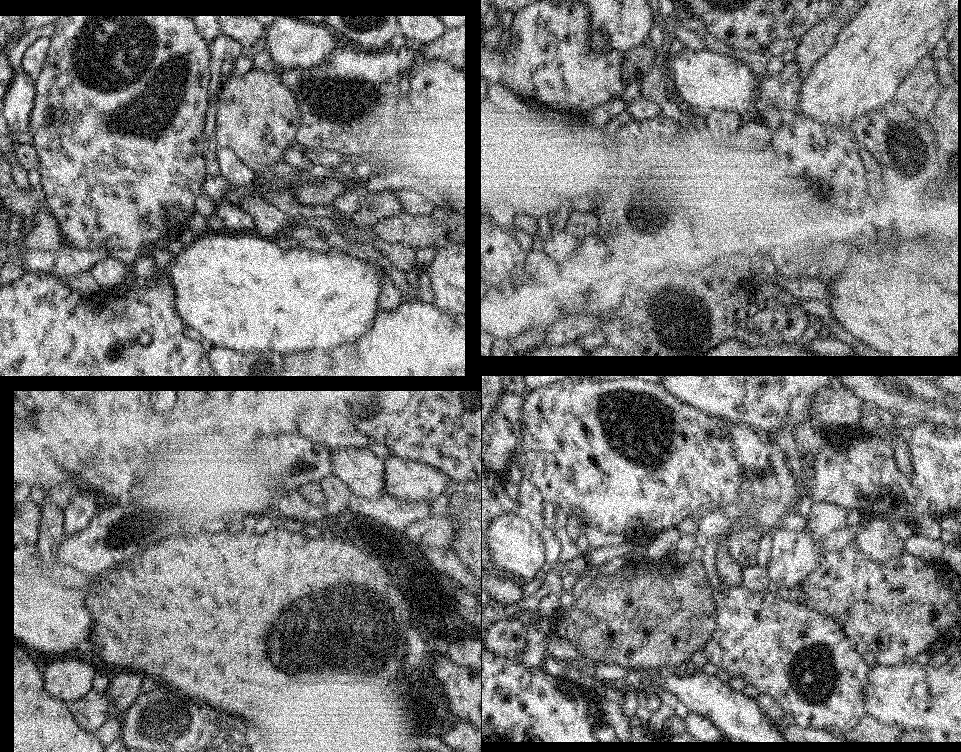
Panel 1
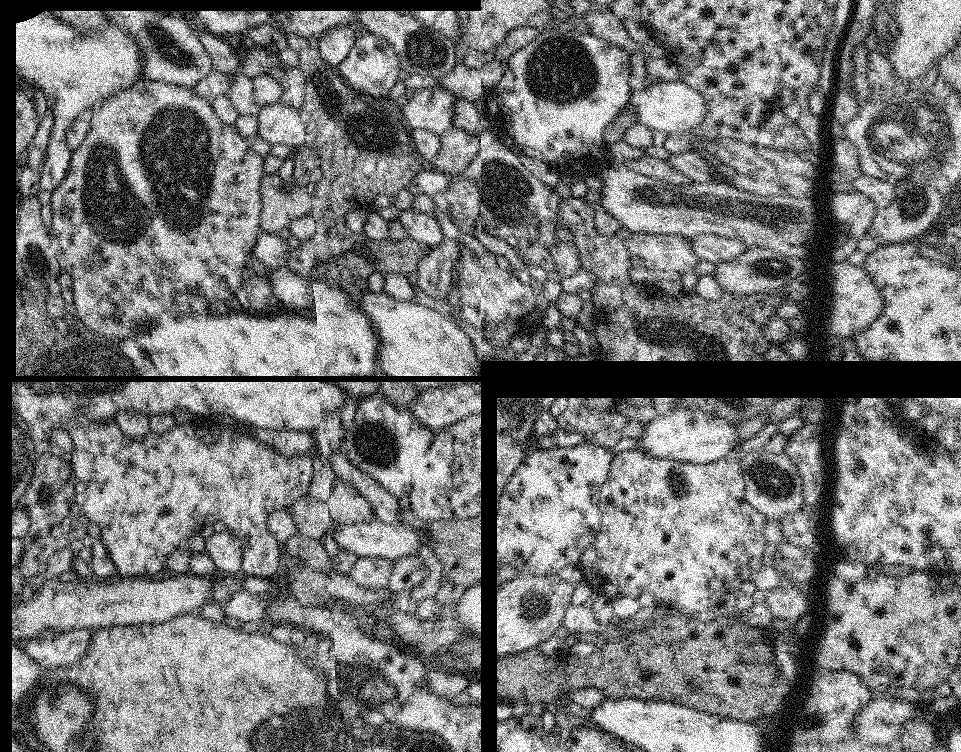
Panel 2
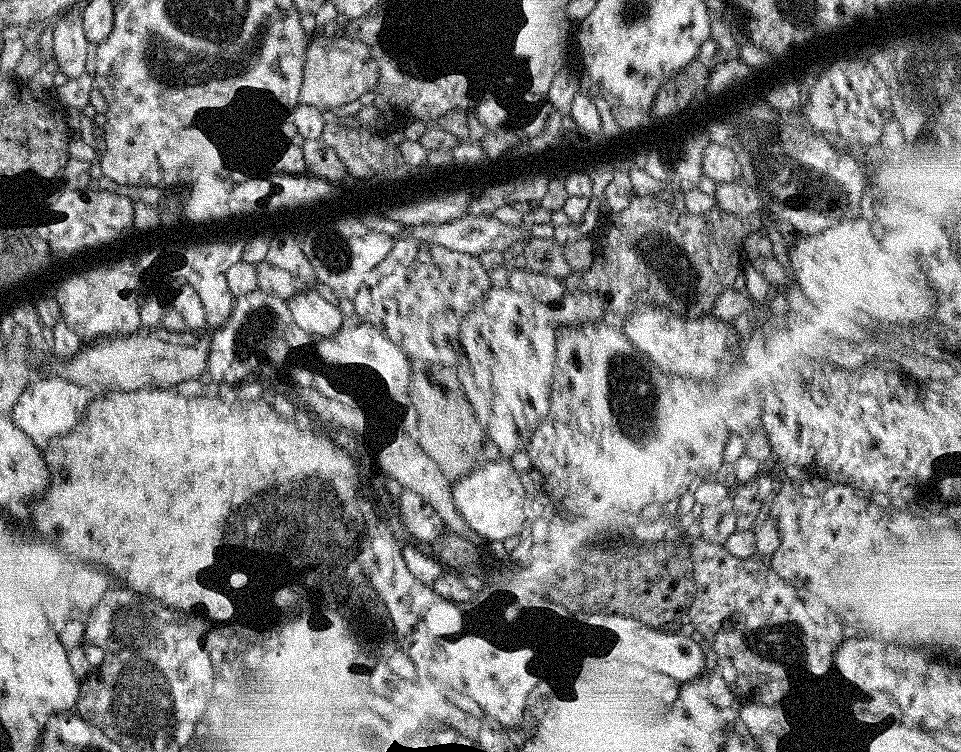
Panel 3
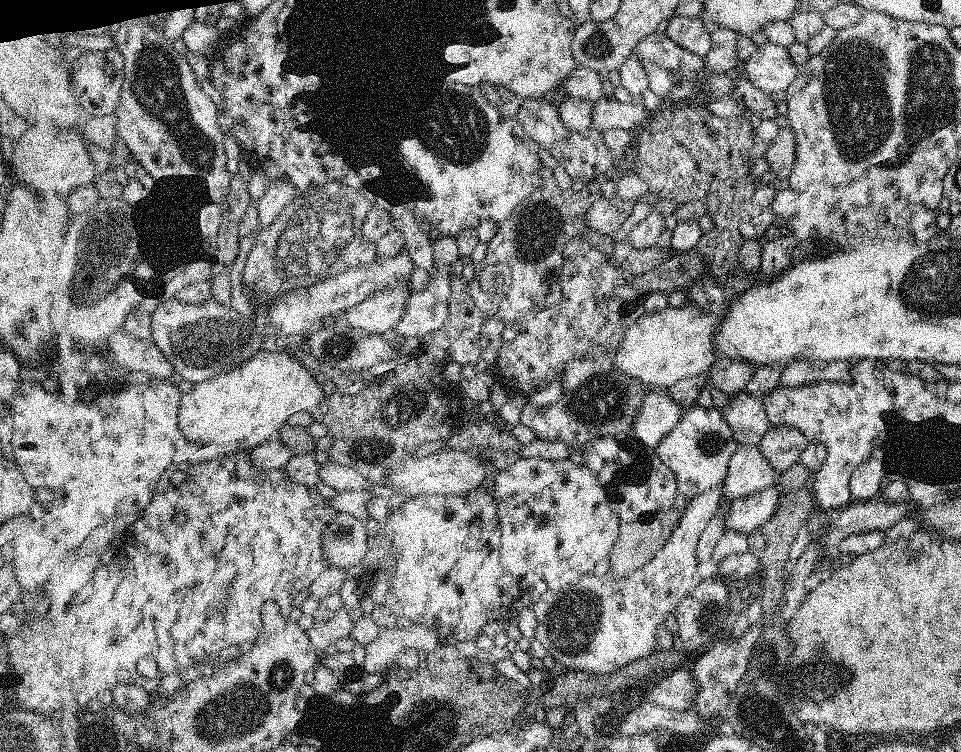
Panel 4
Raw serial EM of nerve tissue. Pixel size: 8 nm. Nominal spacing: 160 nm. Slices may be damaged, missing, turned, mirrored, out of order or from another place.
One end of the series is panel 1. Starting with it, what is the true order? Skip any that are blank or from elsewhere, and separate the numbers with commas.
1, 3, 2, 4

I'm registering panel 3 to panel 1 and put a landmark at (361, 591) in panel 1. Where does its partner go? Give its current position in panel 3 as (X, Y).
(343, 485)

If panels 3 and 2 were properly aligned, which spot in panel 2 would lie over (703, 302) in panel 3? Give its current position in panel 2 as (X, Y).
(758, 403)

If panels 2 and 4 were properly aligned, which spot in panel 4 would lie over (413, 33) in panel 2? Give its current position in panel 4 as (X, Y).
(598, 32)

